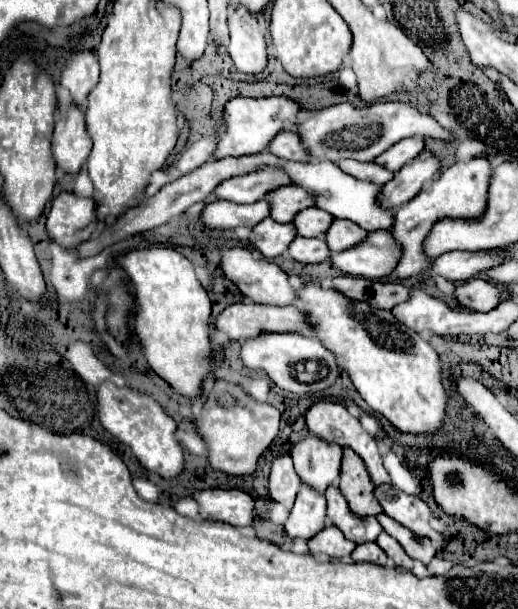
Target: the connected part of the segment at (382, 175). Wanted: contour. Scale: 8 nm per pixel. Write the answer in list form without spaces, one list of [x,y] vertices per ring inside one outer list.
[[[340,160],[338,162],[340,170],[358,178],[358,180],[366,180],[366,182],[374,182],[378,186],[386,184],[388,180],[392,180],[392,172],[388,172],[386,168],[374,164],[374,162],[356,162],[356,160]]]

